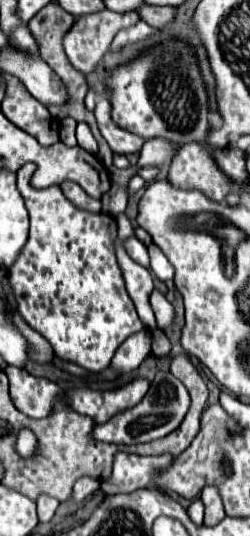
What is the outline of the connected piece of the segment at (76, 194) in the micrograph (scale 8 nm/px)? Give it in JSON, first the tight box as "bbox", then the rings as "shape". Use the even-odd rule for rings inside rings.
{"bbox":[60,181,102,213],"shape":[[[64,181],[60,187],[62,187],[64,195],[66,195],[76,207],[86,209],[86,211],[92,211],[92,213],[100,213],[102,201],[90,197],[88,193],[84,193],[84,189],[80,189],[80,185],[76,185],[76,183],[72,183],[72,181]]]}

